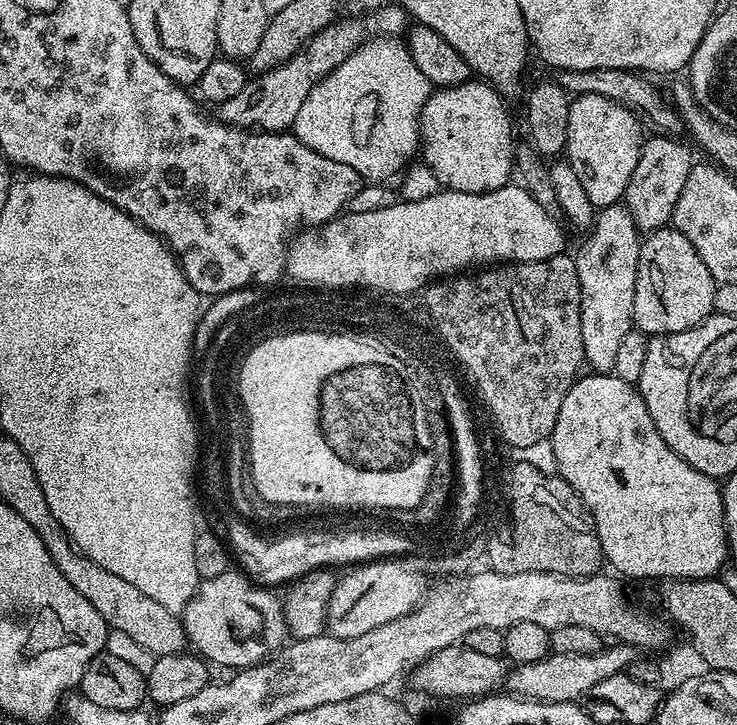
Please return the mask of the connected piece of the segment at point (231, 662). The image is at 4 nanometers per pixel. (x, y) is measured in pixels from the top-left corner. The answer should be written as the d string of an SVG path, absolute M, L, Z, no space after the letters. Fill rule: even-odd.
M237 571L223 572L213 580L201 580L182 613L187 643L205 661L232 668L228 670L253 668L279 652L289 639L281 597L253 582L243 571Z

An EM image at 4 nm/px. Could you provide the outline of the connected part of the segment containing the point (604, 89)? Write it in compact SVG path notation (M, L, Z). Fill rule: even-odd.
M599 68L598 70L560 70L555 73L554 80L560 84L569 97L575 98L586 94L602 94L602 98L610 98L618 102L626 110L630 110L645 125L653 129L653 133L675 137L681 131L682 121L676 115L671 103L645 78L639 71L627 68ZM648 123L648 124L647 124Z

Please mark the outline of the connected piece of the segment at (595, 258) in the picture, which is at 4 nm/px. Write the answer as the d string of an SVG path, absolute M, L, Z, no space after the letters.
M618 203L599 209L585 236L588 237L584 245L574 252L580 287L584 362L593 373L608 374L612 372L622 338L634 330L634 290L642 232L636 227L631 210Z

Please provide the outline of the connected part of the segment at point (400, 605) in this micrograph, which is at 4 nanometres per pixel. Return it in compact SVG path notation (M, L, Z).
M392 558L364 562L348 571L352 570L337 579L334 594L330 594L328 603L326 628L338 638L358 638L358 634L370 634L370 630L410 614L430 591L429 577L408 568L407 563Z

